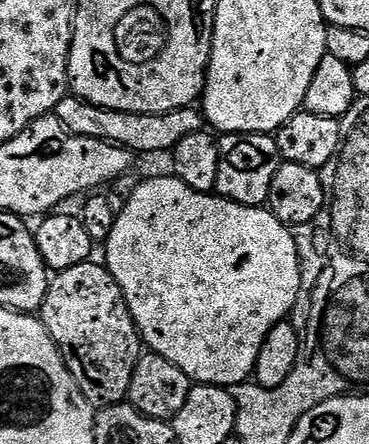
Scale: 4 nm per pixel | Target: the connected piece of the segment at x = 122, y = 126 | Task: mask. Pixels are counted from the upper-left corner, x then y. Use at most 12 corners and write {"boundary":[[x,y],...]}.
{"boundary":[[64,98],[54,117],[74,136],[133,155],[167,155],[205,129],[195,105],[122,112]]}

